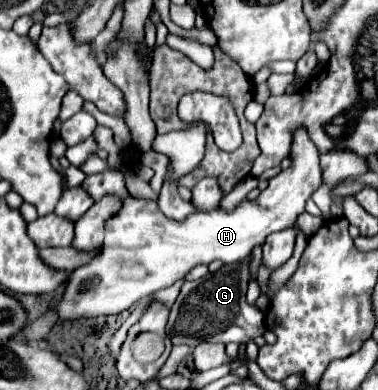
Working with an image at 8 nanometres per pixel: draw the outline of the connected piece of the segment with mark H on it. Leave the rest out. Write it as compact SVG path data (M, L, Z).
M304 126L294 128L290 168L272 178L268 188L262 190L254 202L244 200L232 212L194 212L186 220L176 222L166 218L154 200L130 196L124 186L124 176L118 170L86 176L82 186L86 186L94 200L102 198L102 194L122 194L122 198L126 198L126 206L122 206L122 210L110 218L110 222L106 222L104 248L98 258L70 274L66 290L58 300L48 294L40 296L40 300L46 300L48 306L52 306L52 310L60 316L60 320L88 320L120 314L132 308L144 296L172 286L196 264L210 264L212 260L230 264L246 258L254 246L264 244L268 234L292 226L296 218L304 214L306 202L312 198L320 184L320 154Z

